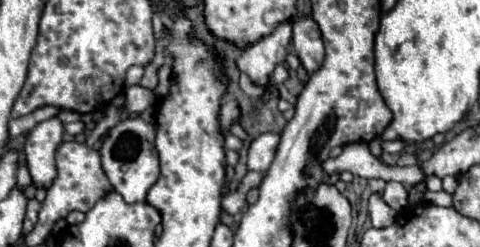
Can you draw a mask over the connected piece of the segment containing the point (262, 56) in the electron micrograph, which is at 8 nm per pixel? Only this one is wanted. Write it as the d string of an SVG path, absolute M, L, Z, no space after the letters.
M292 21L280 23L274 33L248 47L238 63L238 69L246 73L254 83L268 87L268 75L286 59L286 45L292 39Z

